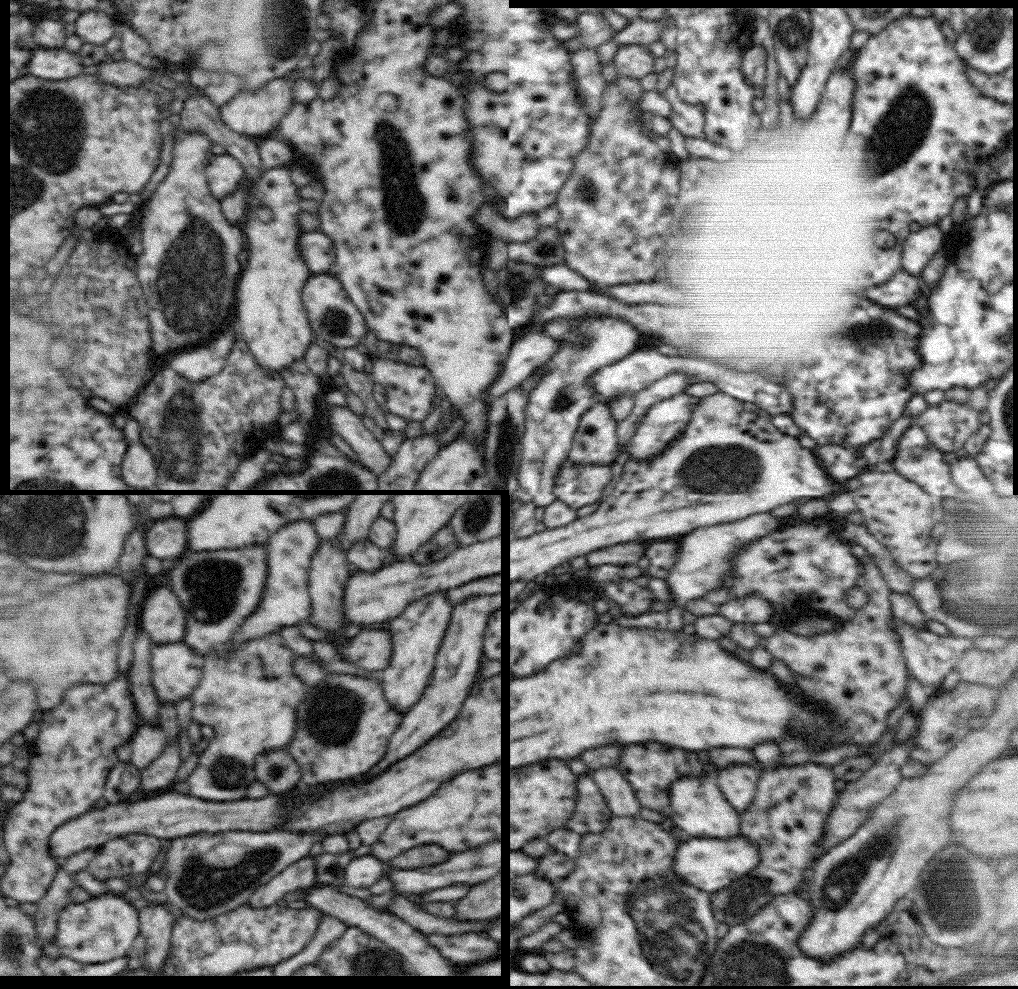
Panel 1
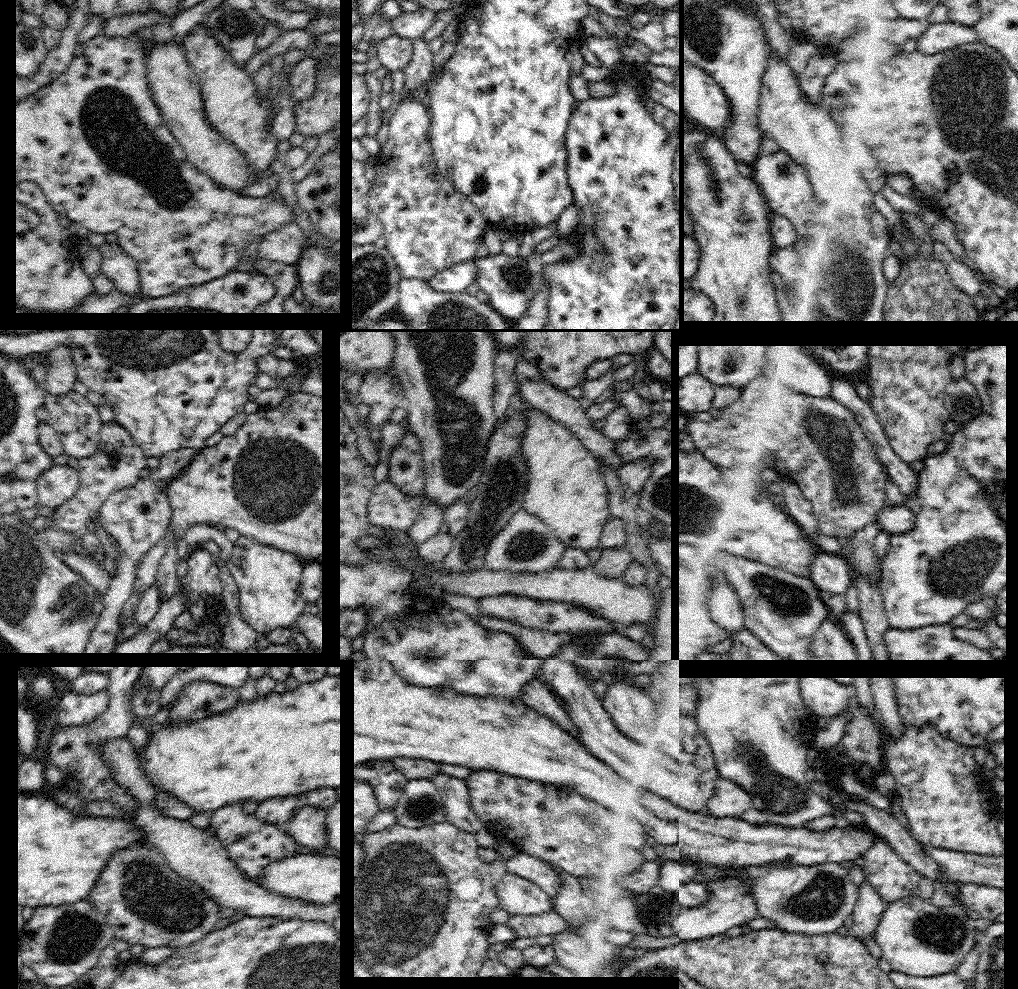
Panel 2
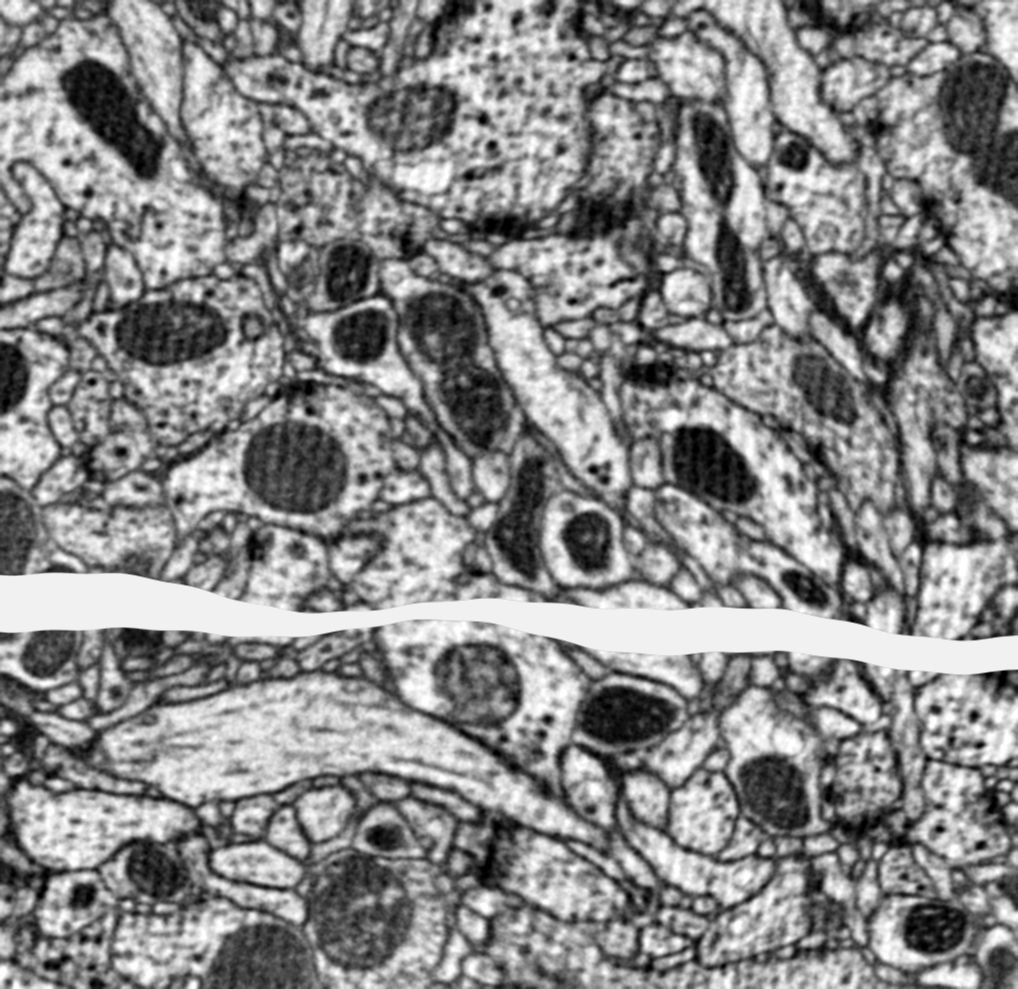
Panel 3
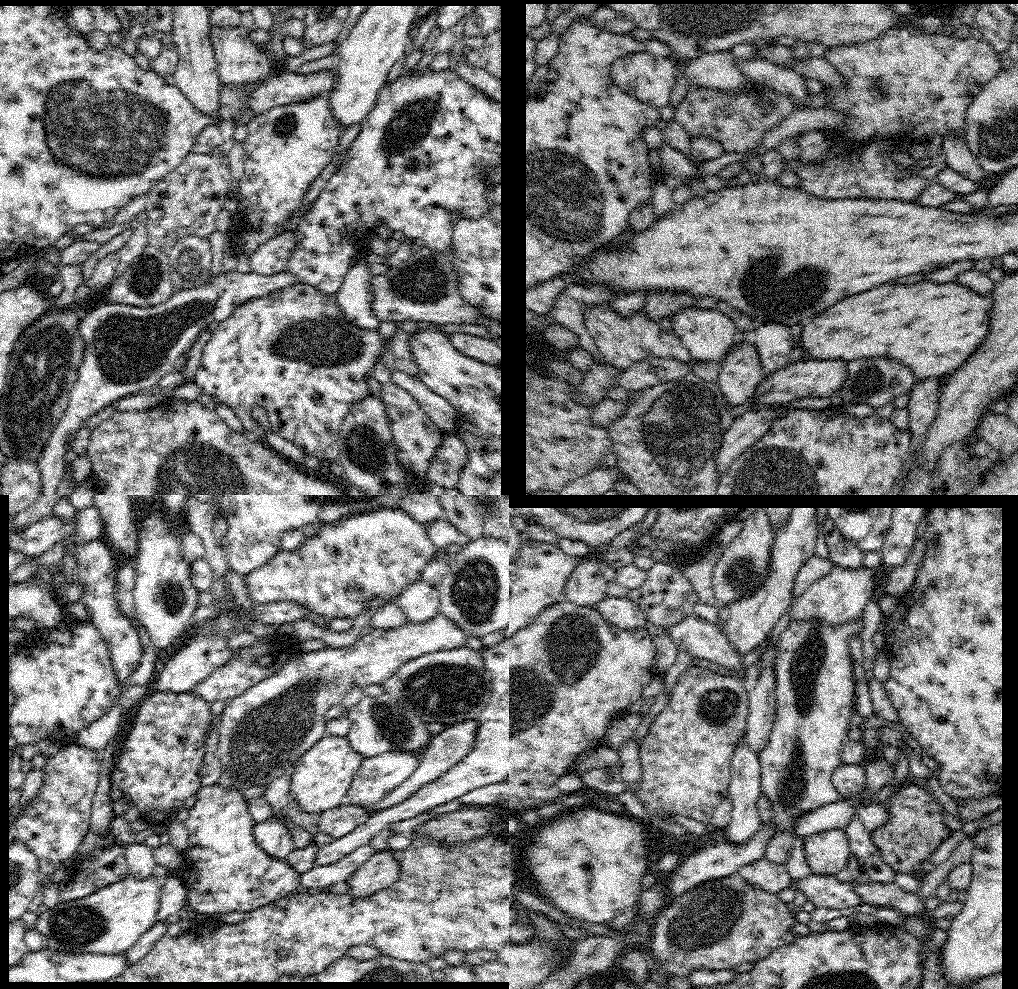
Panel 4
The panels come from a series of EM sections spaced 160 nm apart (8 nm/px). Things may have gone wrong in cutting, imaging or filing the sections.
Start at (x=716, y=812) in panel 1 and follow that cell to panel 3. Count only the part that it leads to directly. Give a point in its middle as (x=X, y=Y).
(x=323, y=814)

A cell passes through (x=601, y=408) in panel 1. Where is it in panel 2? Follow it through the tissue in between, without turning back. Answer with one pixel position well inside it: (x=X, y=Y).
(x=406, y=468)

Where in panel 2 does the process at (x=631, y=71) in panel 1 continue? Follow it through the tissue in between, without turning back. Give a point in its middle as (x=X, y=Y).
(x=394, y=53)

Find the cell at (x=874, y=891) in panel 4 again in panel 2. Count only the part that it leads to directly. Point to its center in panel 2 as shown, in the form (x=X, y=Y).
(x=695, y=394)

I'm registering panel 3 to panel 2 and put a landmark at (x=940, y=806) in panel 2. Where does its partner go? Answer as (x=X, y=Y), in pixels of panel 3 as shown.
(x=944, y=815)

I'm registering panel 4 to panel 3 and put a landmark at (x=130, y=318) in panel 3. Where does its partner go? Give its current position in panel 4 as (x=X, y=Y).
(x=359, y=317)

